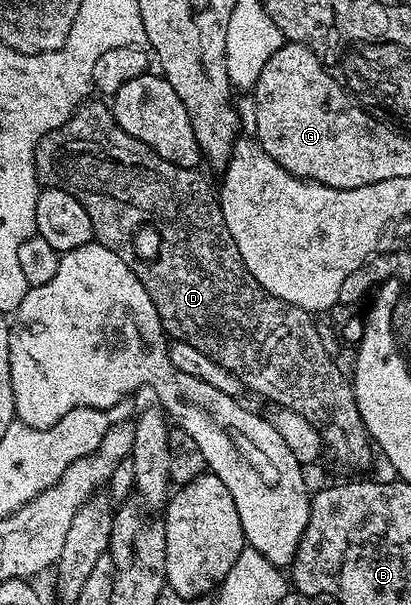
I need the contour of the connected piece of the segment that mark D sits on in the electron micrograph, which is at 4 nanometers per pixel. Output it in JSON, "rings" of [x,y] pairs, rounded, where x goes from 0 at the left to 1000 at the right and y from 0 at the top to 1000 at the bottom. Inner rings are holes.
{"rings":[[[209,167],[197,172],[195,177],[187,179],[185,183],[178,185],[178,190],[168,198],[153,205],[148,210],[134,213],[131,217],[124,217],[114,220],[112,223],[102,225],[102,228],[90,236],[88,248],[80,250],[80,278],[90,281],[90,299],[92,304],[102,311],[114,309],[131,309],[134,312],[153,312],[163,319],[173,319],[182,324],[182,327],[200,336],[207,344],[212,345],[212,352],[221,359],[221,365],[226,367],[226,387],[234,390],[238,397],[246,398],[263,398],[268,403],[287,405],[285,402],[294,402],[316,393],[321,390],[324,383],[333,380],[336,375],[345,374],[345,370],[355,369],[363,372],[370,372],[382,377],[382,383],[387,385],[387,392],[392,393],[392,403],[387,405],[387,418],[382,423],[377,423],[370,431],[367,438],[360,433],[345,431],[333,426],[331,421],[324,420],[321,413],[304,412],[292,417],[294,430],[309,436],[314,443],[321,445],[321,448],[333,453],[338,458],[338,464],[348,464],[348,478],[358,478],[358,484],[367,491],[367,498],[377,504],[377,511],[382,512],[382,522],[392,527],[392,539],[404,552],[404,555],[418,557],[421,560],[433,560],[436,564],[455,564],[455,570],[474,570],[474,577],[484,577],[484,583],[504,583],[504,590],[513,590],[513,597],[523,597],[533,603],[543,603],[543,610],[552,610],[582,631],[586,631],[589,641],[603,643],[606,640],[611,645],[618,646],[625,653],[637,653],[645,660],[657,660],[659,666],[664,669],[672,669],[676,673],[689,674],[703,674],[713,678],[718,683],[727,683],[735,686],[735,689],[745,691],[747,696],[764,701],[769,707],[779,711],[781,717],[781,731],[786,734],[788,744],[793,747],[810,750],[815,757],[822,759],[825,764],[832,765],[839,772],[888,772],[895,769],[898,764],[905,762],[908,752],[912,754],[912,739],[910,734],[903,731],[898,724],[898,714],[888,709],[888,698],[878,694],[878,684],[873,683],[873,676],[869,674],[869,664],[864,663],[864,650],[859,648],[859,636],[852,626],[852,621],[847,618],[839,620],[835,615],[830,615],[830,607],[820,600],[810,600],[810,593],[805,588],[800,588],[800,580],[796,575],[791,575],[791,567],[786,562],[781,562],[781,554],[776,549],[771,549],[771,540],[766,536],[762,536],[764,522],[754,519],[749,514],[740,514],[737,511],[727,511],[718,504],[708,504],[698,498],[689,498],[679,491],[669,491],[659,484],[650,484],[650,478],[640,478],[640,471],[630,471],[630,464],[620,464],[620,458],[611,458],[611,451],[601,445],[601,438],[591,438],[591,425],[582,425],[582,412],[572,405],[572,398],[562,392],[562,385],[552,379],[552,372],[543,365],[543,352],[538,350],[538,337],[533,334],[530,324],[523,321],[523,309],[518,304],[518,309],[513,304],[506,302],[504,298],[496,296],[494,291],[487,289],[487,281],[465,278],[465,276],[428,276],[426,271],[421,271],[416,266],[406,266],[397,260],[387,260],[380,256],[380,253],[363,245],[358,240],[348,240],[343,233],[331,230],[328,226],[319,226],[309,220],[299,220],[299,213],[290,213],[290,207],[282,200],[275,197],[275,187],[273,182],[263,175],[255,177],[246,170],[226,170],[229,167]]]}

